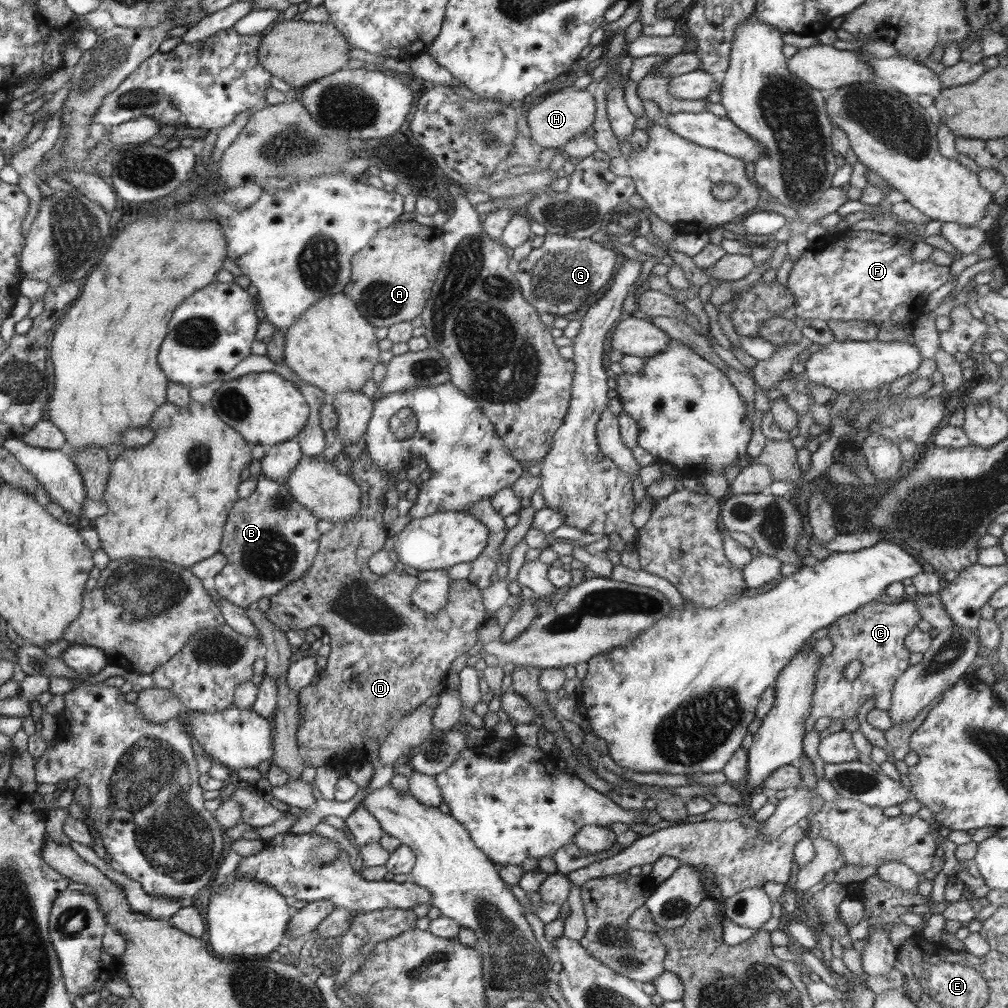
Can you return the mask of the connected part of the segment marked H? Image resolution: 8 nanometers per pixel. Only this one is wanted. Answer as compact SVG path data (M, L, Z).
M569 84L564 85L562 90L547 94L539 104L531 105L526 113L526 122L532 138L542 148L560 149L574 136L584 134L593 125L596 109L592 89L580 90Z

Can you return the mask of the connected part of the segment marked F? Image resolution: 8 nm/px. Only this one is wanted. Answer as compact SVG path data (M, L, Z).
M864 225L860 230L848 229L838 240L826 243L819 240L805 250L796 260L789 273L787 288L795 294L793 305L801 320L860 320L874 324L878 330L892 331L899 327L913 328L915 321L923 314L928 296L950 279L950 267L928 261L916 262L912 259L915 242L905 236L895 237L879 233Z

